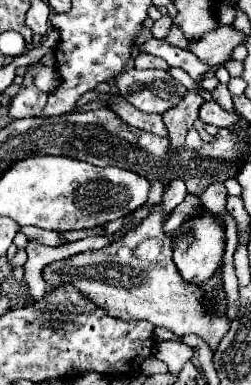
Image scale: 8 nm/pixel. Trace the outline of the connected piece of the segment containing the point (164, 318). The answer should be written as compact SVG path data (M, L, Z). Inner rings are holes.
M163 202L155 204L151 214L117 242L101 250L81 252L47 264L43 268L43 280L53 288L59 288L61 284L73 284L83 294L83 298L91 300L97 308L103 308L109 316L123 320L149 320L155 326L169 328L177 336L197 334L215 352L221 338L229 332L229 320L227 316L215 316L207 312L203 306L203 292L197 286L185 284L181 280L171 258L171 238L163 230L163 224L169 216L171 214L165 214Z

